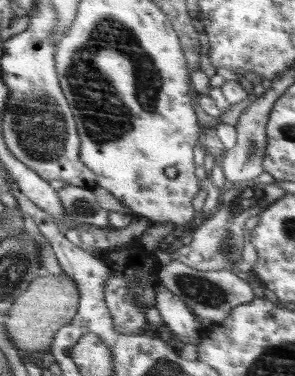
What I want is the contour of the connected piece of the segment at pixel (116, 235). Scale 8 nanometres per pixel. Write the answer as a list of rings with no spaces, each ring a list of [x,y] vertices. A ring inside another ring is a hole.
[[[133,216],[130,224],[124,228],[99,228],[96,225],[84,224],[76,229],[67,230],[64,234],[73,244],[76,244],[76,247],[92,253],[95,249],[124,247],[127,243],[138,241],[149,226],[148,219]]]

